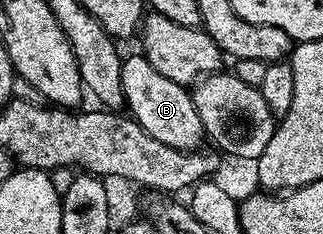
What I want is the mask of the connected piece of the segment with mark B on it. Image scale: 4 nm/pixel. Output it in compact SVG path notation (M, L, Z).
M127 55L122 61L124 98L129 115L137 124L144 126L144 130L148 130L156 142L164 142L164 146L172 146L181 152L201 149L207 134L200 122L200 114L196 114L193 95L183 85L172 82L172 78L164 78L164 74L160 74L160 70L156 70L145 55L137 55Z

